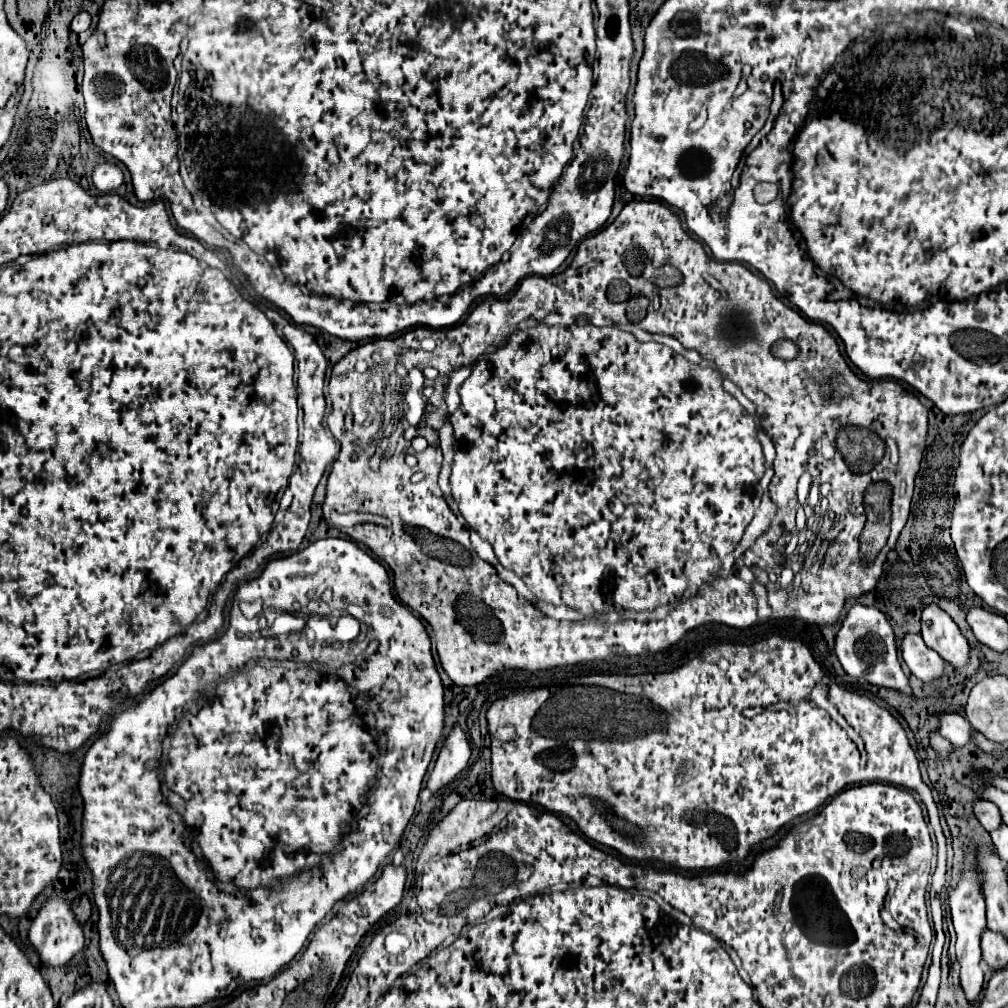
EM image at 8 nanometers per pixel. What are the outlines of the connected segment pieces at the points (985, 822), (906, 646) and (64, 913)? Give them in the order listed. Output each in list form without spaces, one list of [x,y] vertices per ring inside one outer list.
[[[984,799],[974,801],[974,815],[976,815],[976,819],[982,823],[982,827],[986,831],[994,831],[1002,823],[1000,811],[998,811],[998,807],[992,801],[984,801]]]
[[[904,633],[902,637],[898,637],[898,643],[908,669],[918,679],[928,683],[942,675],[944,659],[934,649],[928,649],[918,633]]]
[[[48,897],[42,903],[36,919],[32,921],[28,939],[36,947],[36,951],[40,953],[40,957],[46,965],[52,965],[52,967],[66,965],[84,947],[84,931],[72,913],[70,901],[64,897]]]

